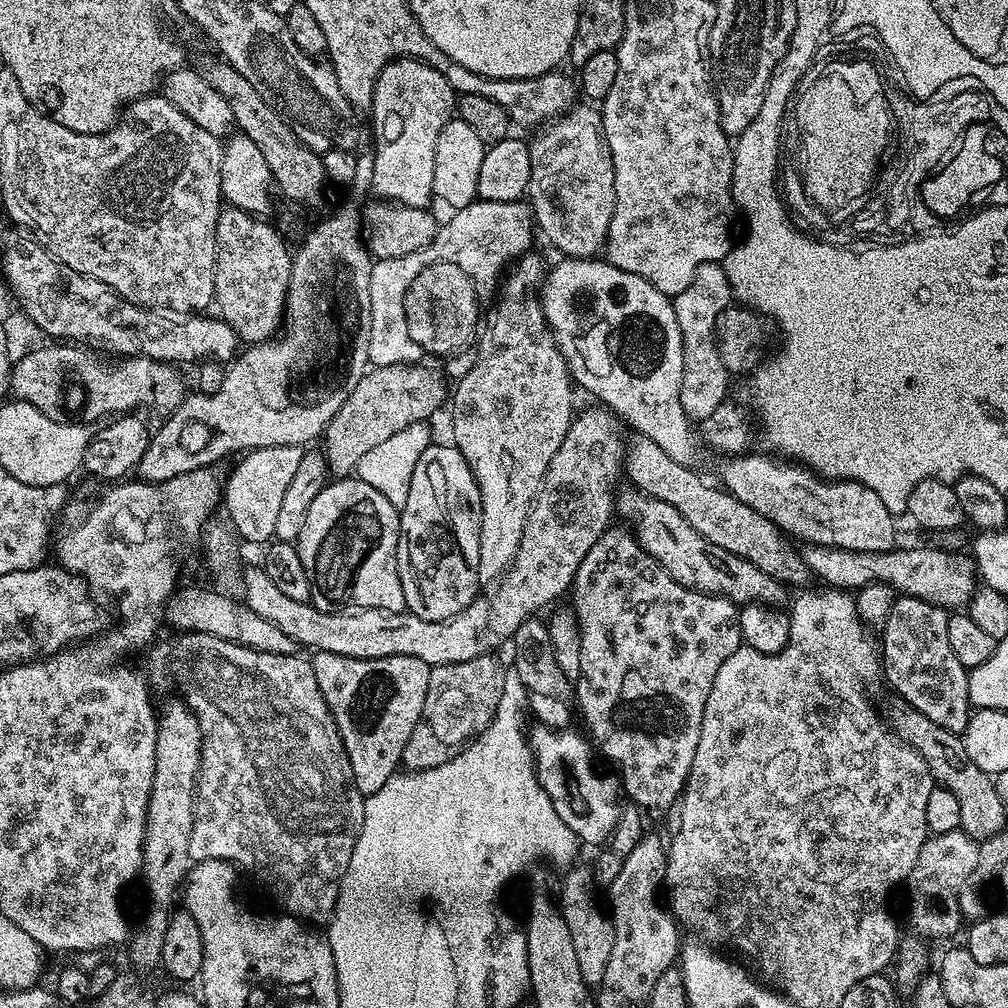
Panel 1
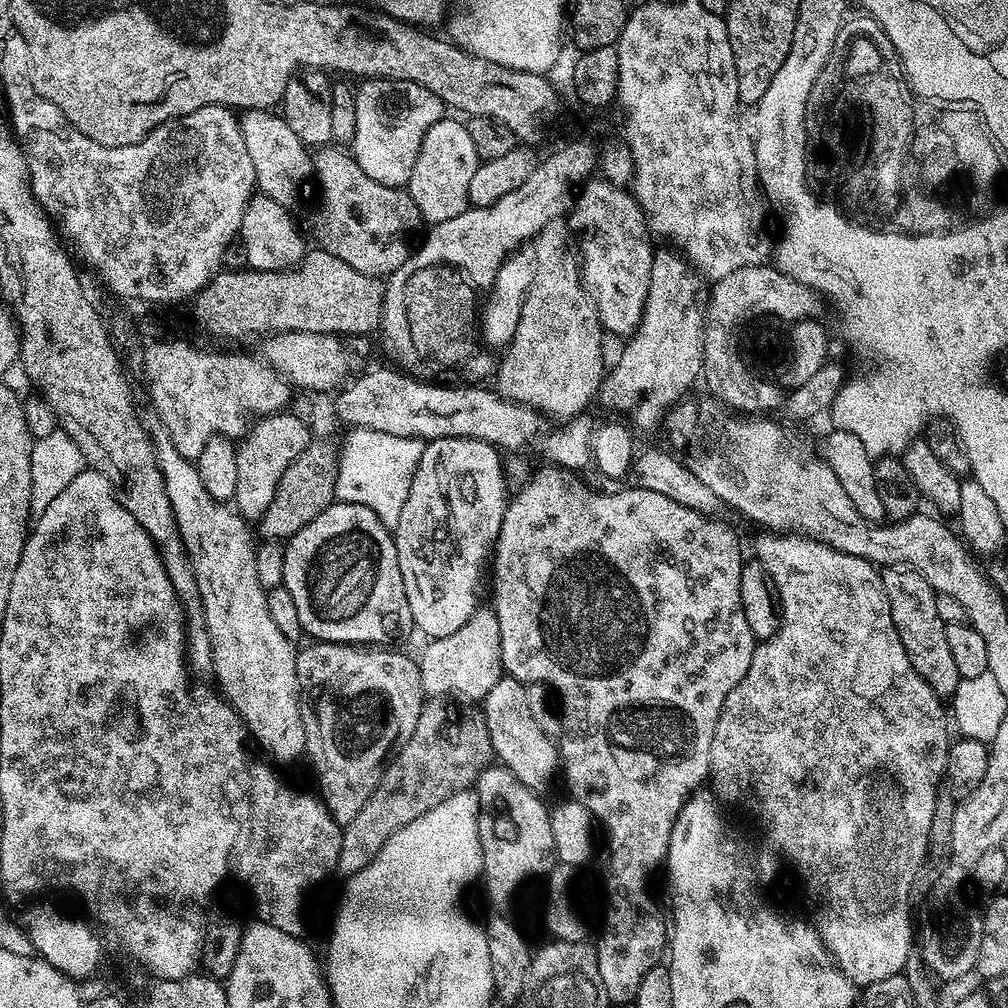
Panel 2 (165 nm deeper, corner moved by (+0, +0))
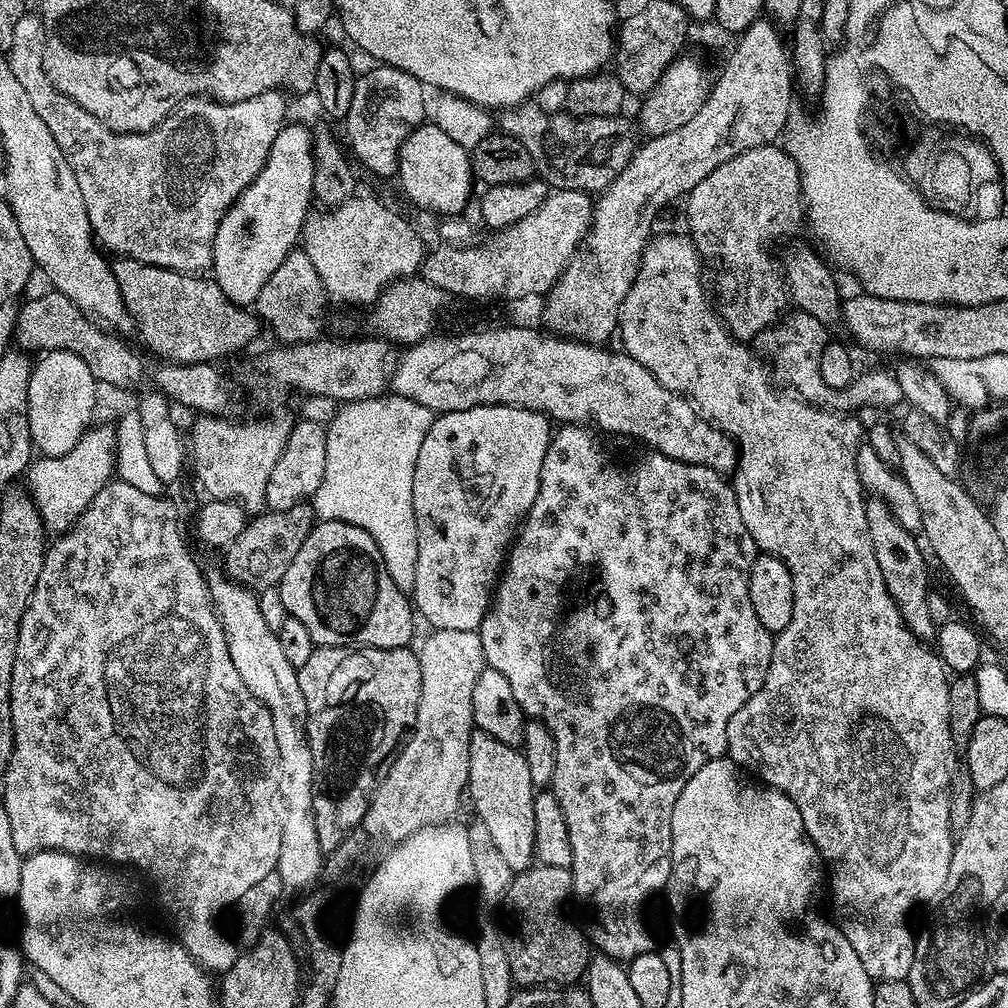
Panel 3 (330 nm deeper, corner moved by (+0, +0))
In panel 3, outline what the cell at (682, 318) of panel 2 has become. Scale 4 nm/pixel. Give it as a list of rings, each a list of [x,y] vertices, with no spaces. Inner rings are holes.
[[[776,144],[758,146],[730,158],[718,170],[706,174],[694,190],[686,193],[688,200],[688,228],[690,239],[696,245],[701,261],[716,271],[716,292],[720,295],[718,315],[729,332],[741,342],[753,341],[760,333],[767,332],[781,319],[786,305],[786,280],[781,265],[772,257],[772,246],[784,236],[784,232],[796,232],[802,228],[806,208],[802,203],[802,181],[798,166],[790,154]]]

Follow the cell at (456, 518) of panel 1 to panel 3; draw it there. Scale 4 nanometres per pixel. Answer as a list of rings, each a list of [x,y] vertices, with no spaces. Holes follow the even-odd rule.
[[[474,406],[470,410],[458,410],[437,415],[432,421],[426,439],[422,441],[422,450],[418,450],[418,462],[414,466],[414,518],[418,526],[418,570],[414,574],[414,586],[410,596],[414,601],[417,613],[424,615],[424,620],[433,629],[441,632],[458,630],[459,632],[475,632],[488,613],[490,601],[493,599],[497,583],[501,577],[505,561],[513,545],[518,529],[524,523],[524,517],[534,506],[534,498],[538,498],[538,486],[542,474],[542,458],[546,458],[548,444],[552,440],[553,425],[543,412],[515,408],[514,406]]]

